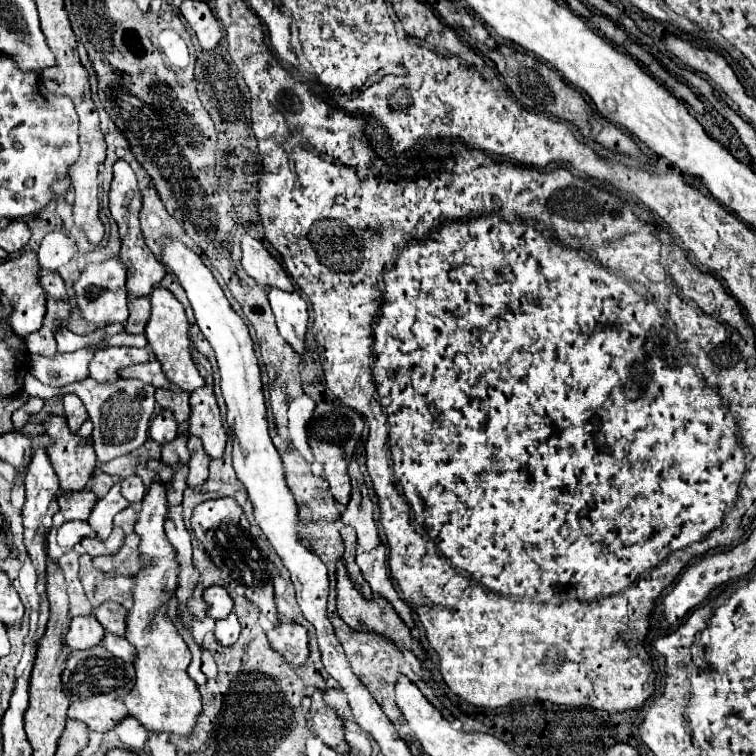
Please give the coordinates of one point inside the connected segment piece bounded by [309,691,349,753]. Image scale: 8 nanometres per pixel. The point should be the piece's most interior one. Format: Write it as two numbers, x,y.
323,720

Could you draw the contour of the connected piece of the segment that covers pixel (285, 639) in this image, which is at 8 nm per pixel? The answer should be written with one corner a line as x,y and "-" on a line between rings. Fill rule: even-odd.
285,621
275,627
275,631
267,633
271,647
293,667
297,669
309,657
309,641
307,629
301,625
289,625

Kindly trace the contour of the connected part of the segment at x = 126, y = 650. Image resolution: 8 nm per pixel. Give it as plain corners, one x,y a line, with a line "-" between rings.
105,633
103,647
91,647
87,651
71,651
67,659
67,667
63,671
63,691
69,699
69,717
85,723
91,731
105,733
113,729
115,723
119,723
123,717
127,717
127,707
123,703
123,697
133,689
135,685
135,647
127,643
127,639
117,637
113,633

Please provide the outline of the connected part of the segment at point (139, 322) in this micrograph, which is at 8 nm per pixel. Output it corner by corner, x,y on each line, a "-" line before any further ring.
135,297
129,301
129,319
125,321
127,333
143,333
149,319
149,297

